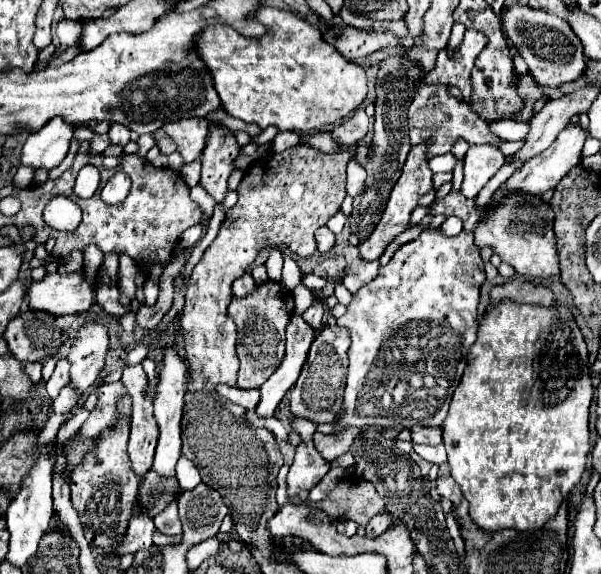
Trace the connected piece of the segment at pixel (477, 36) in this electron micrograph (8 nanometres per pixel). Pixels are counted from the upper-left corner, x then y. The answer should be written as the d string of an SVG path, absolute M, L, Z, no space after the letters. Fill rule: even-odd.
M468 28L456 54L450 54L448 48L438 52L436 68L426 78L426 84L430 84L430 82L452 84L462 90L464 102L472 104L470 72L474 68L476 56L486 48L486 42L488 42L488 38L484 34L480 34L480 30Z

